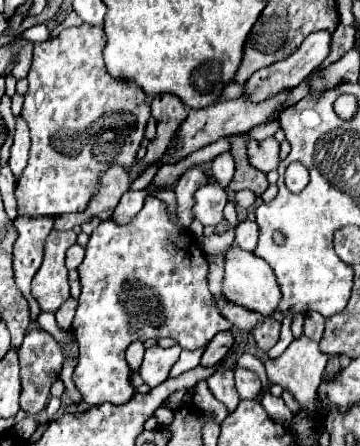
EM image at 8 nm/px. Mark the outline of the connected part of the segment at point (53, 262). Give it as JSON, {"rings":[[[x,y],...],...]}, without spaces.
{"rings":[[[73,230],[50,232],[46,240],[44,262],[32,280],[32,296],[44,312],[56,312],[70,298],[65,256],[76,240],[77,234]]]}

